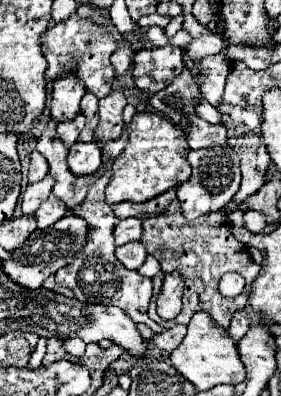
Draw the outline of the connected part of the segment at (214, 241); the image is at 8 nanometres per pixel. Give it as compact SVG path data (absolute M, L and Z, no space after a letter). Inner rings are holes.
M175 199L161 215L143 219L143 235L139 241L141 245L145 245L147 253L159 259L163 273L179 271L185 279L183 311L171 321L171 325L179 325L179 323L187 325L197 311L205 311L221 329L227 329L233 313L247 307L247 299L249 299L247 291L255 281L255 277L259 275L261 267L251 259L247 247L231 235L231 227L227 217L223 217L223 211L203 215L201 219L195 221L187 221L183 219L179 201ZM227 271L237 271L245 277L245 291L235 299L225 299L217 291L217 283Z

